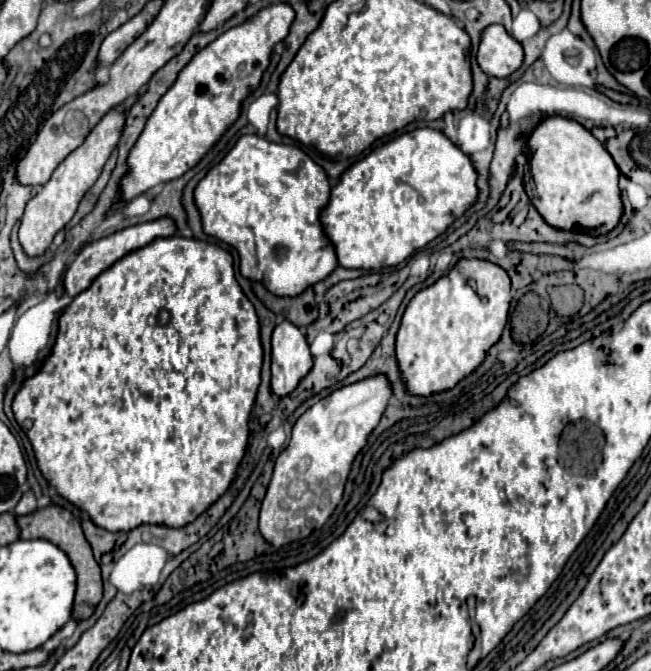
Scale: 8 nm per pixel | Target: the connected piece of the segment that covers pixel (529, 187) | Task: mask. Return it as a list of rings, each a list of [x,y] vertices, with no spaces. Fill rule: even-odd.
[[[548,116],[530,132],[526,146],[530,150],[530,182],[524,184],[526,194],[550,226],[560,230],[582,228],[598,236],[610,232],[620,222],[620,170],[590,130],[572,118]]]

